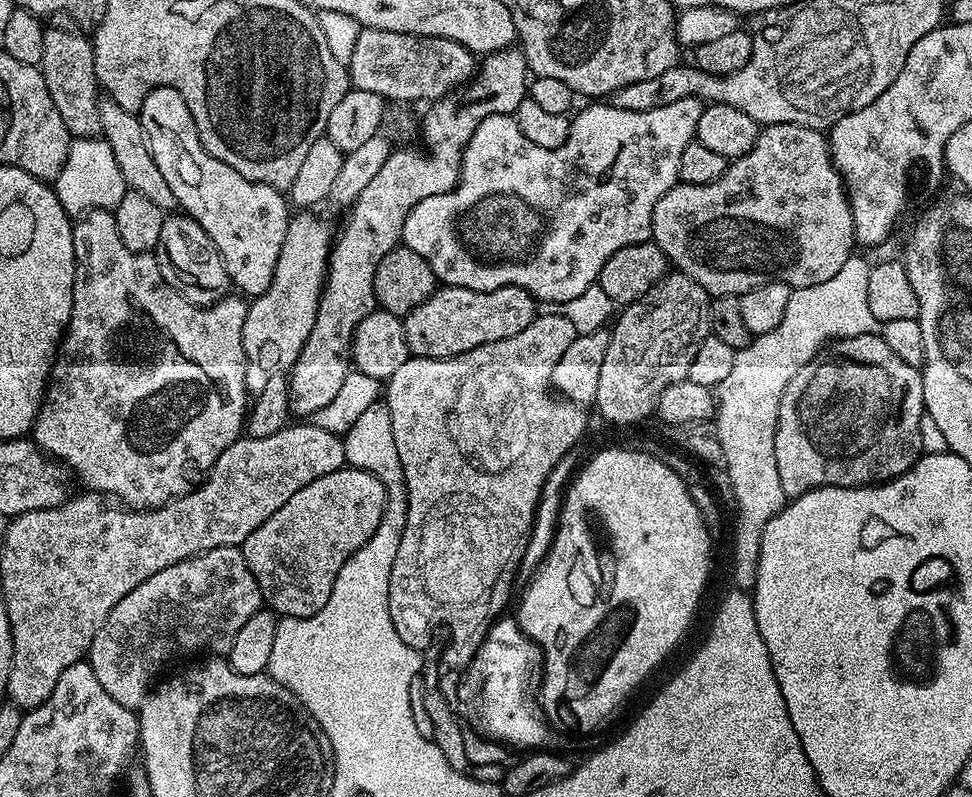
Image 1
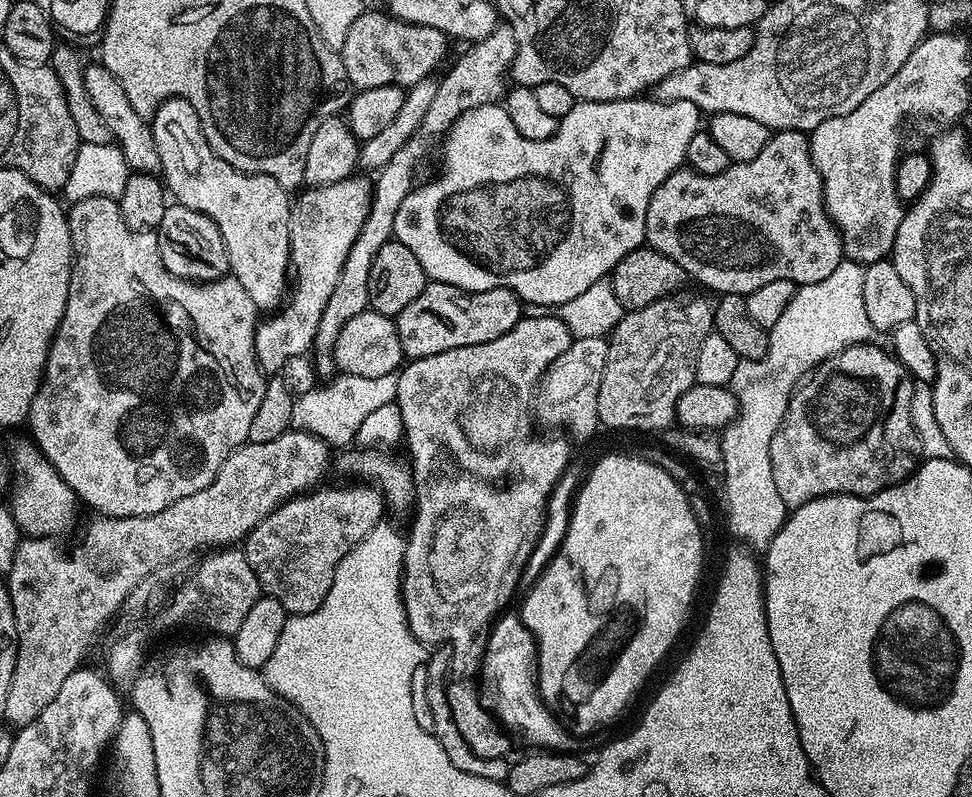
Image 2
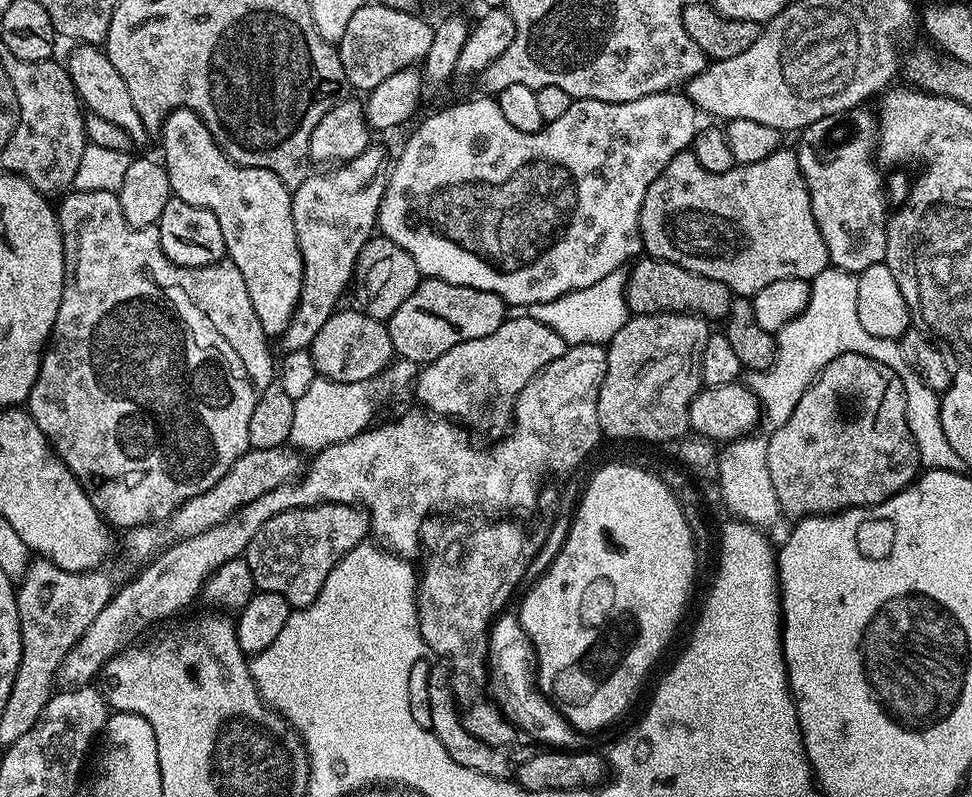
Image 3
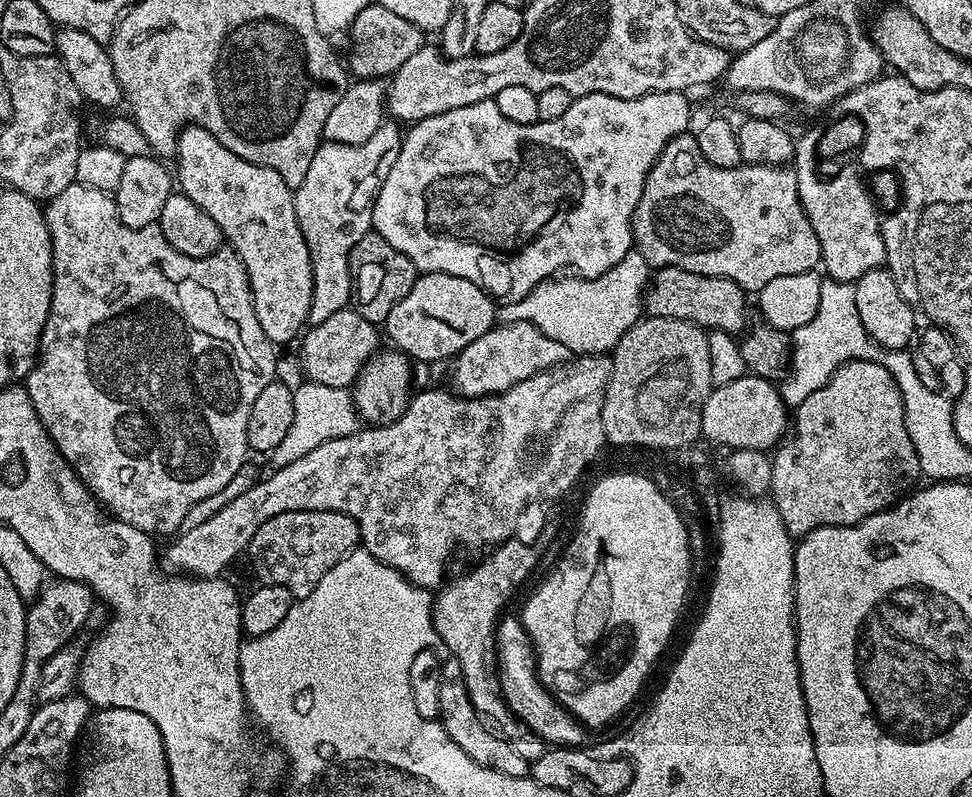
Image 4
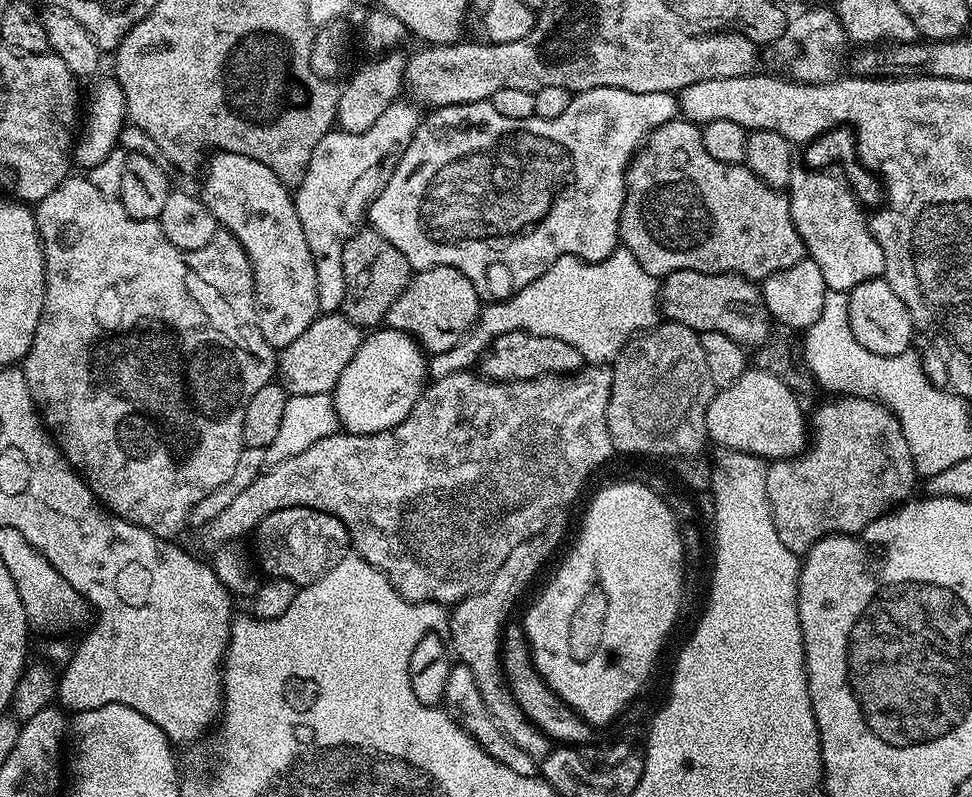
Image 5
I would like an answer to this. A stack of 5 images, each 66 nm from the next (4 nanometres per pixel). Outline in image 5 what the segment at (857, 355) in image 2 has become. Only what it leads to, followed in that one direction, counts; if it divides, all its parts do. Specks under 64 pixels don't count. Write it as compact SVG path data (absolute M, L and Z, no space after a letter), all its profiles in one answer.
M837 395L835 398L828 398L825 404L820 404L816 408L816 413L810 416L810 443L807 448L798 456L792 456L789 460L773 460L767 465L766 474L766 498L770 498L770 514L774 518L774 530L778 530L778 538L786 550L797 554L807 554L820 540L828 536L855 536L870 522L874 522L880 516L886 516L897 506L905 503L913 495L912 487L918 483L914 458L910 454L910 446L906 446L906 438L900 429L898 418L891 410L880 403L879 400L869 400L867 396L846 396Z

